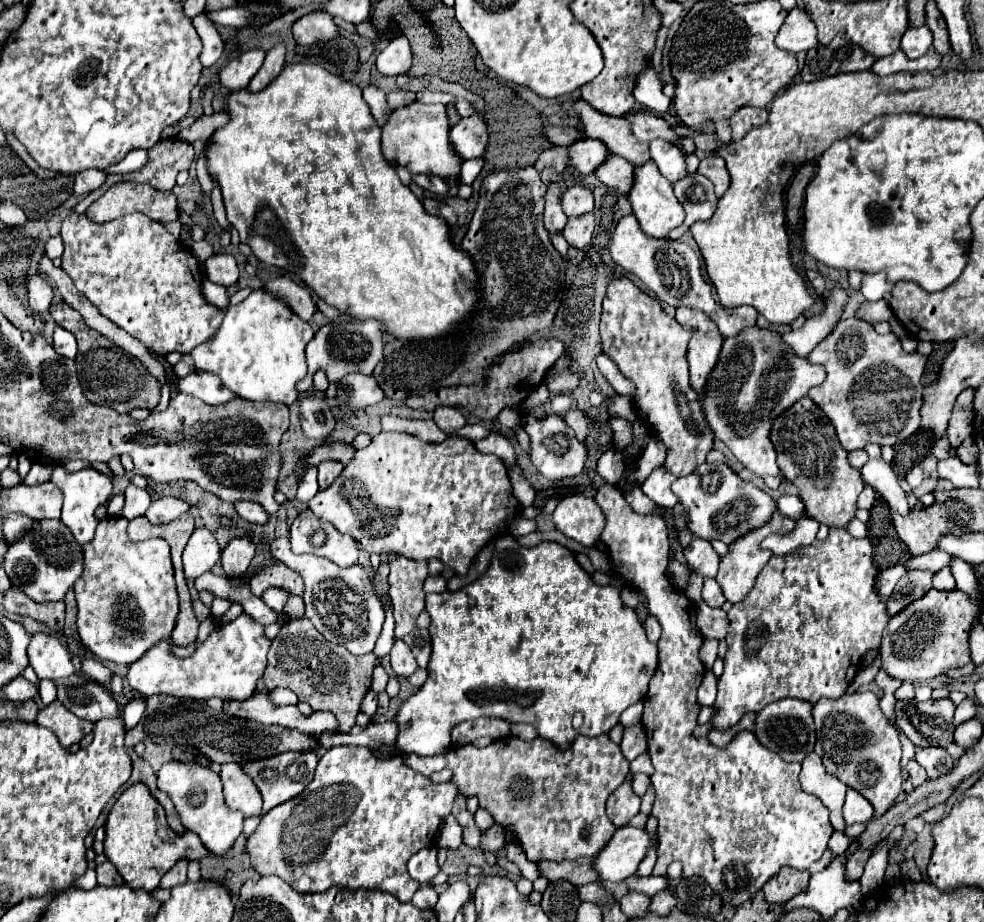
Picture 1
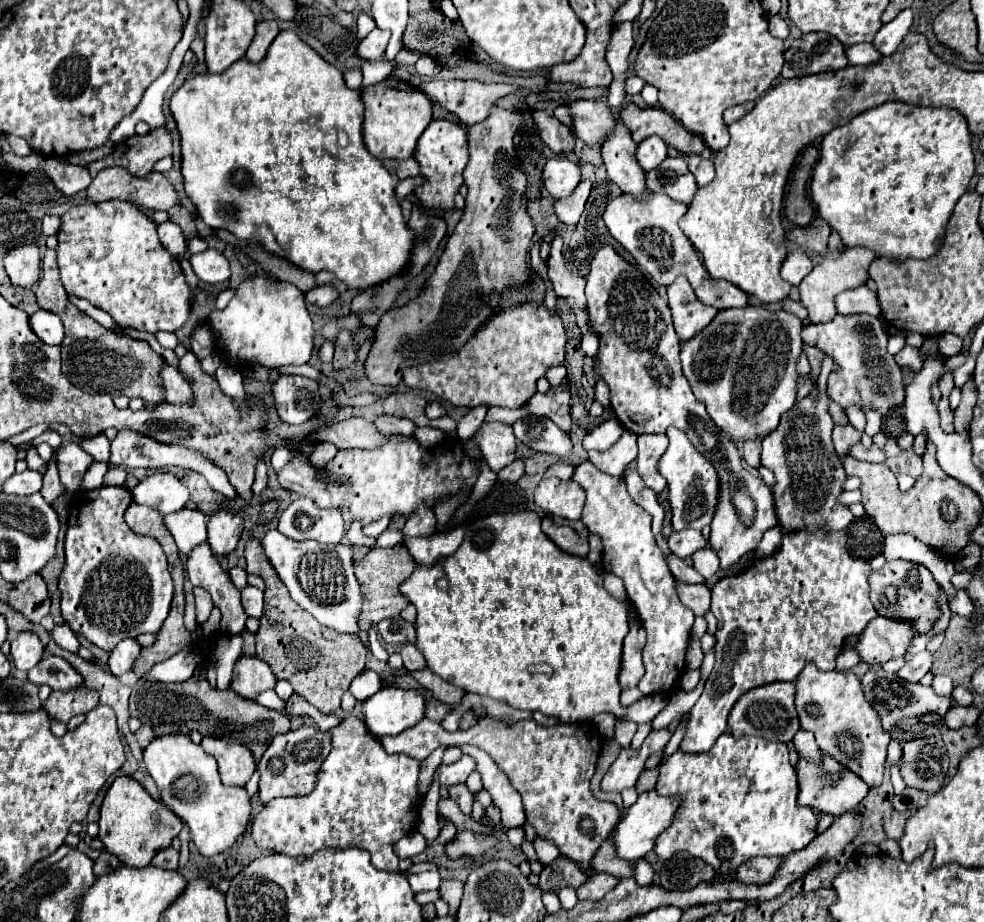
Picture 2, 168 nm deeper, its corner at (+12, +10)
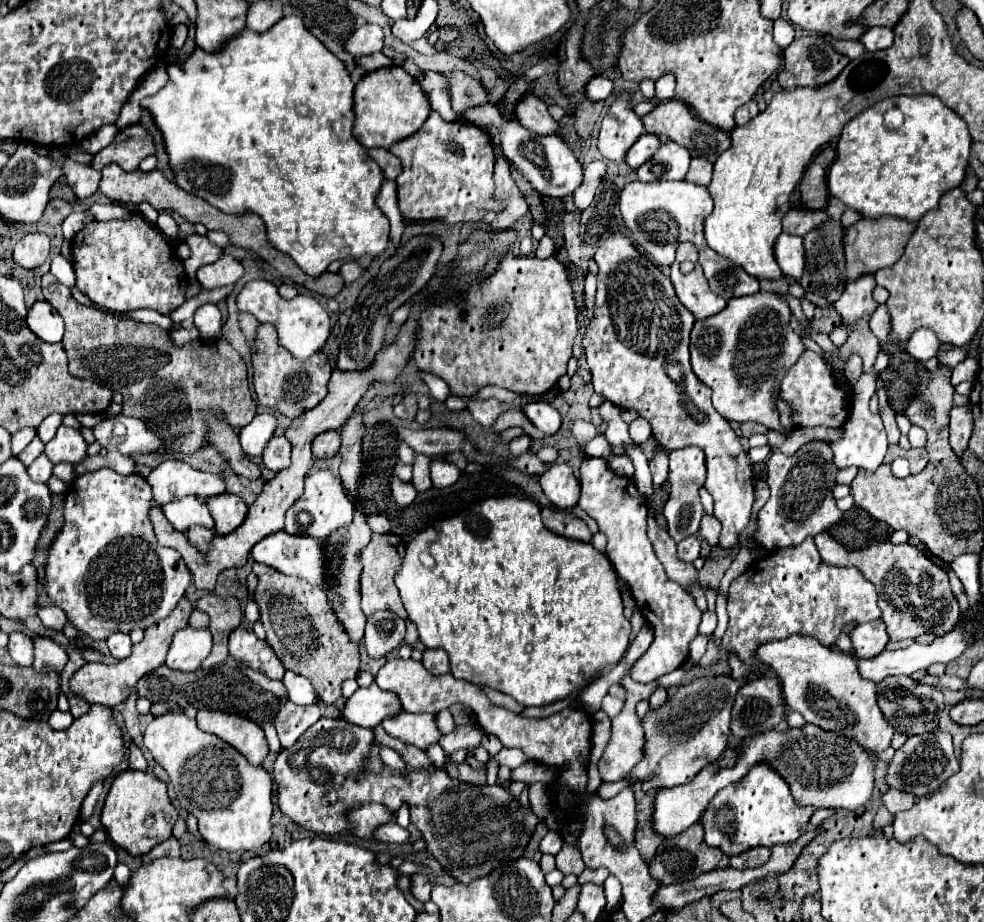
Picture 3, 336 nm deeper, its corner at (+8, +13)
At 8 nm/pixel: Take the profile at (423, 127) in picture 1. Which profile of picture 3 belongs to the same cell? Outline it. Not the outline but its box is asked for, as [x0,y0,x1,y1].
[354,65,430,149]

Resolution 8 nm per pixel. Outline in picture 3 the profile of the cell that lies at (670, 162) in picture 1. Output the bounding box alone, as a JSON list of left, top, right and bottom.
[626,135,660,169]

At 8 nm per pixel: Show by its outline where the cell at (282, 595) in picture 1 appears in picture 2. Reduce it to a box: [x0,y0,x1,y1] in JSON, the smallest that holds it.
[242,586,264,618]

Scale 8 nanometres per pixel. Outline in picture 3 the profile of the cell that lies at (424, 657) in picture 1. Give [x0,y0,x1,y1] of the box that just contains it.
[364,611,404,657]

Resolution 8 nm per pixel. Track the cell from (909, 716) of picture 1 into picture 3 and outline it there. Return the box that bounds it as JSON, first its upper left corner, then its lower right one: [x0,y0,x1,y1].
[876,675,944,735]

